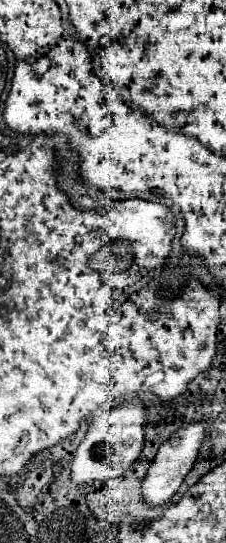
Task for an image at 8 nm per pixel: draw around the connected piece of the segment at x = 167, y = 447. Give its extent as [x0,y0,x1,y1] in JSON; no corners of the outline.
[141,425,205,507]

